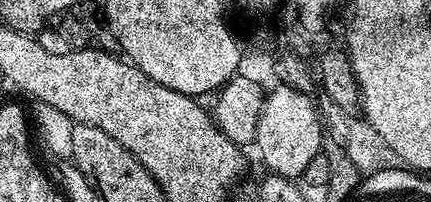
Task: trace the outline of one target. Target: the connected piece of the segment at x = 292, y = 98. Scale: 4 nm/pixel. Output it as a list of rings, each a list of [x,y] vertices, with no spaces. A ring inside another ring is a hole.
[[[280,84],[275,88],[266,95],[258,120],[255,148],[259,150],[270,173],[295,180],[303,174],[311,159],[322,151],[323,124],[316,103],[308,93]]]

